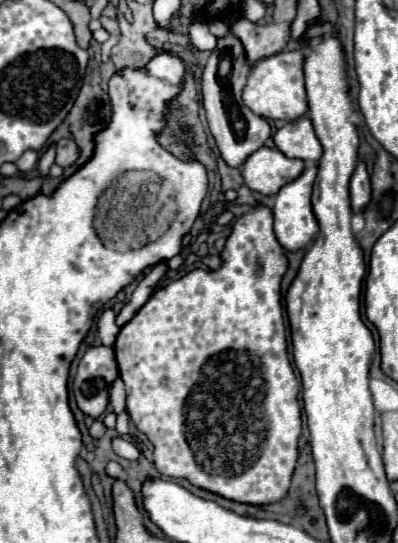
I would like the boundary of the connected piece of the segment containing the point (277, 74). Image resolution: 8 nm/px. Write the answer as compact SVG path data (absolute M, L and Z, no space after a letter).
M292 50L292 52L278 52L266 60L260 60L254 64L248 82L242 90L244 104L262 118L272 120L296 120L302 118L308 110L306 90L304 90L304 52Z

